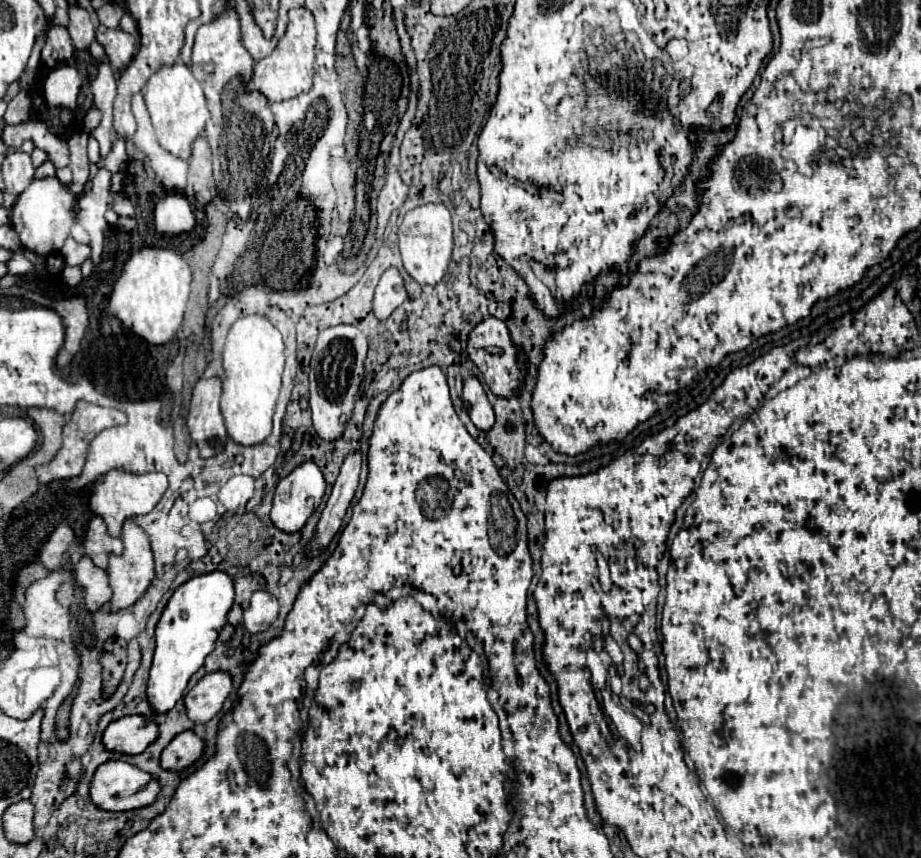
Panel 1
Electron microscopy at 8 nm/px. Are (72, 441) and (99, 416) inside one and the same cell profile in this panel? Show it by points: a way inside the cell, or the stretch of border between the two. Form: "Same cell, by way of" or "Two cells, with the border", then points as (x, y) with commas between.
Same cell, by way of (88, 430)

